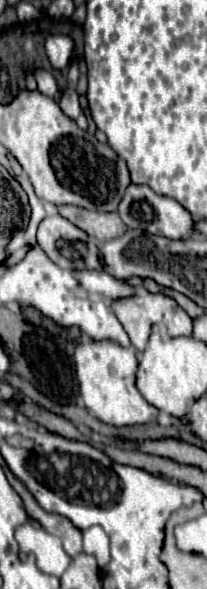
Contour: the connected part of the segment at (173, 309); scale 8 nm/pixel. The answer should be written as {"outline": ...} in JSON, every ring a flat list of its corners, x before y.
{"outline":[[137,291,131,297,123,297,123,299,115,299,111,301,111,309,117,315,117,319,121,321,121,325,125,327,131,343,143,351,145,343,149,339,149,329,155,323,163,323,169,329,169,335,179,337,179,335,191,335,191,317,177,305,175,299,163,295,163,293,151,293,151,291]]}

